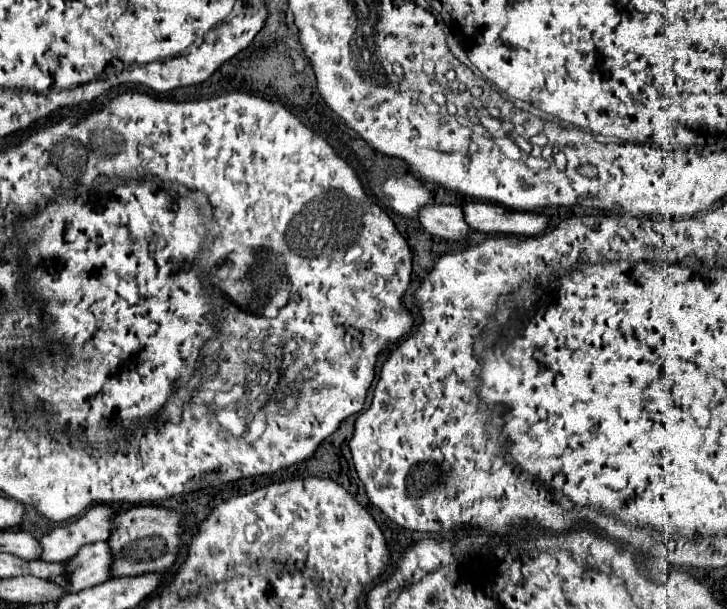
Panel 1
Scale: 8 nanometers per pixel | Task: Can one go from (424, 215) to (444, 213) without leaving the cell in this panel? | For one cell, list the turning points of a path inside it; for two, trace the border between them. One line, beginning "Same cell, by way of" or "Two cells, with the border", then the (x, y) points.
Same cell, by way of (434, 217)

